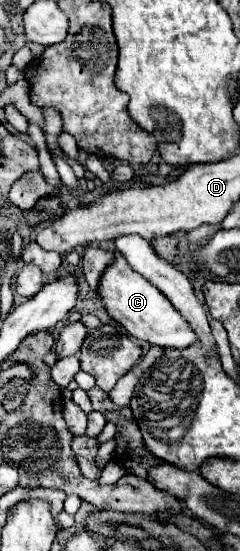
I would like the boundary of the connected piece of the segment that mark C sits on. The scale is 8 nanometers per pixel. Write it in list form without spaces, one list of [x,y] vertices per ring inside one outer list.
[[[116,253],[116,261],[104,269],[104,277],[100,279],[100,289],[96,289],[96,293],[110,319],[120,323],[132,337],[140,341],[148,341],[150,345],[164,349],[186,349],[196,341],[196,333],[192,331],[188,321],[150,281],[144,281],[144,277],[140,277],[128,265],[128,261],[120,257],[120,253]]]

